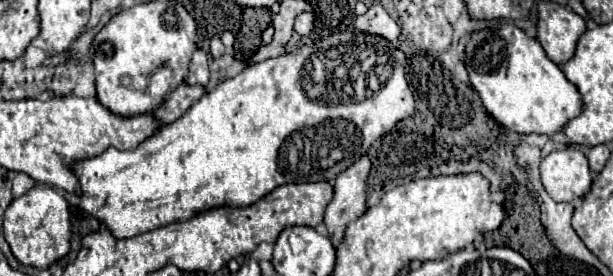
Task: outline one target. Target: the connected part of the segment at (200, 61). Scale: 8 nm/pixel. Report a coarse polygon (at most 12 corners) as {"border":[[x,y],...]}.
{"border":[[193,53],[186,84],[208,84],[208,54]]}

